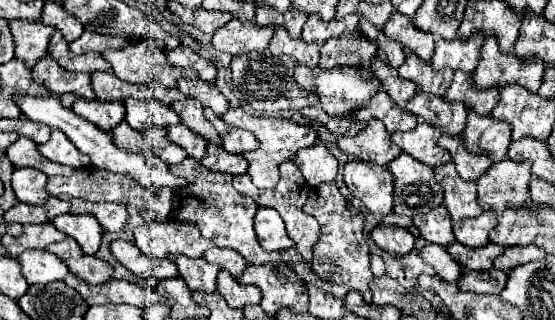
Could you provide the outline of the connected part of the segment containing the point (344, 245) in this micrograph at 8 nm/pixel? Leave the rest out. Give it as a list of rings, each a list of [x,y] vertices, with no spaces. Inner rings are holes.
[[[325,183],[313,187],[303,211],[313,215],[321,225],[321,237],[313,247],[311,271],[319,275],[323,281],[345,285],[349,291],[357,291],[363,295],[365,303],[371,303],[371,281],[373,273],[369,269],[369,247],[363,237],[363,215],[339,193],[335,183]]]

